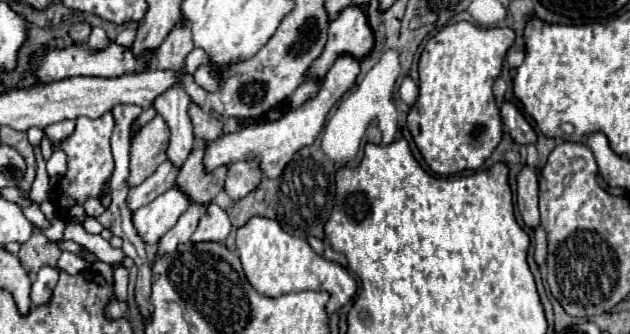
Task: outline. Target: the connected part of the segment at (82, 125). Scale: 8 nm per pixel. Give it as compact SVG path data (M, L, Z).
M106 112L104 116L100 116L96 120L86 118L86 116L76 118L76 128L74 128L72 120L60 120L56 124L50 124L50 128L46 128L46 134L50 136L52 144L58 142L56 150L62 150L68 156L66 174L60 176L58 188L54 190L54 202L58 204L58 218L62 222L70 222L72 206L76 206L76 204L82 206L88 198L100 198L104 192L104 186L110 182L112 170L114 170L114 160L112 160L112 152L110 152L110 136L112 136L114 124L116 124L116 120L114 120L112 112Z

